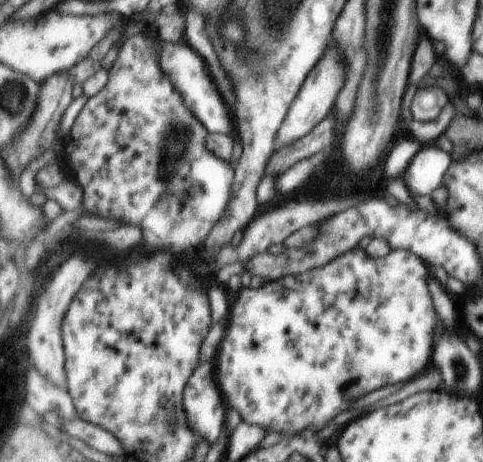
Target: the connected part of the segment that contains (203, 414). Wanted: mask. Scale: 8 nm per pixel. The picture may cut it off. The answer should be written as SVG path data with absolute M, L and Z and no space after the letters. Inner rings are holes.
M214 361L201 362L185 389L185 406L189 422L209 445L216 443L219 430L222 433L226 409L222 393L214 379Z

